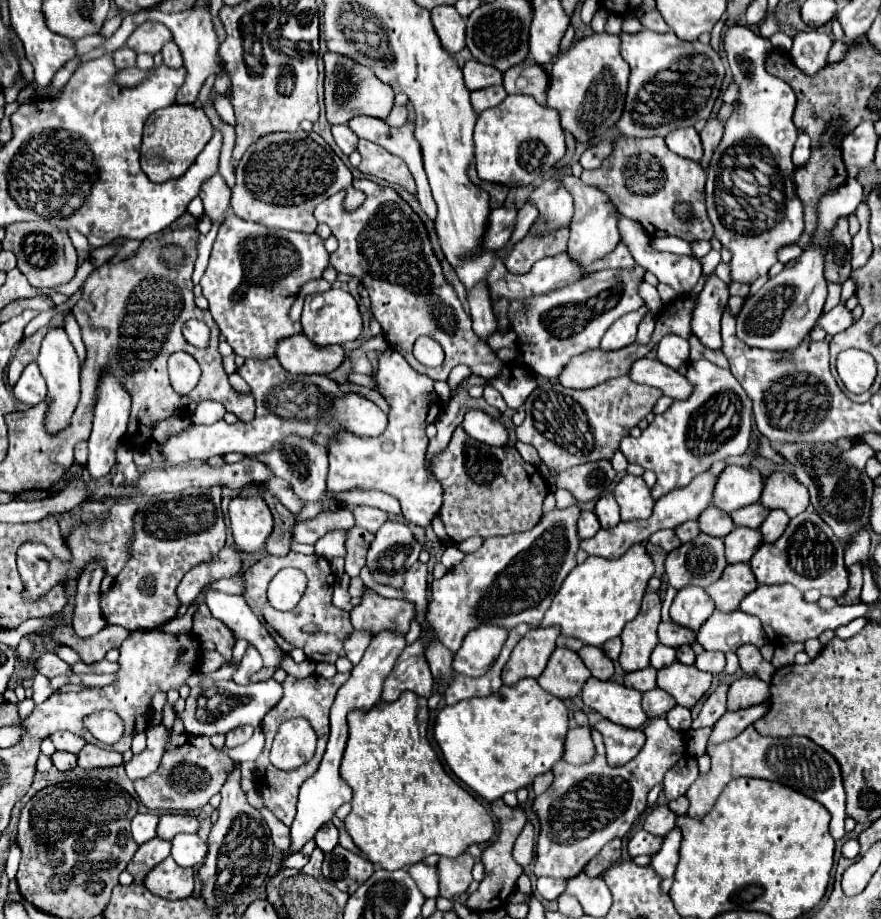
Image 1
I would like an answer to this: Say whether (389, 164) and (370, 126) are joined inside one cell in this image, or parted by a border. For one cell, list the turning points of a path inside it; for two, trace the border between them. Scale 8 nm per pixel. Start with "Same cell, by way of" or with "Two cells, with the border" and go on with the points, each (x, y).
Two cells, with the border (359, 139), (376, 143), (376, 145), (384, 147), (386, 151), (401, 157), (406, 162), (406, 165), (408, 165), (410, 173), (412, 173), (414, 178)

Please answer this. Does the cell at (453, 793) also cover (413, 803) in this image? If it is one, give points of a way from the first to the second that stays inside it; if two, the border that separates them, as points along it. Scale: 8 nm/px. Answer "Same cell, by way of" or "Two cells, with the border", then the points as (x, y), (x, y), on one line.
Same cell, by way of (432, 793)

